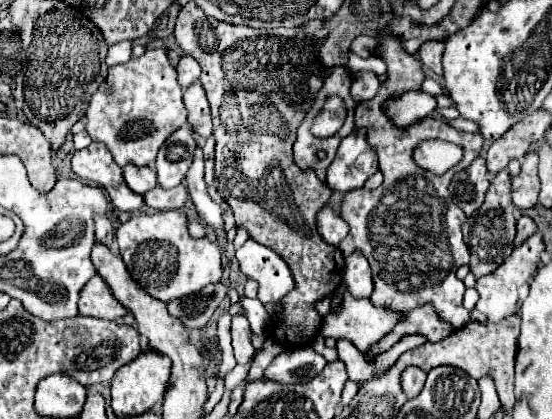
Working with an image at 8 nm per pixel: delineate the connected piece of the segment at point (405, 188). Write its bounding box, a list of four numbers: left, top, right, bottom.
[339,27,483,329]

